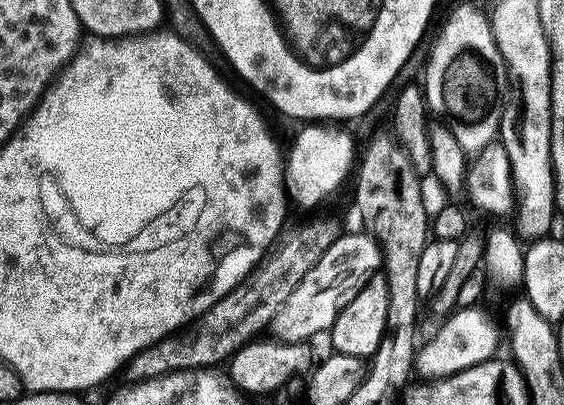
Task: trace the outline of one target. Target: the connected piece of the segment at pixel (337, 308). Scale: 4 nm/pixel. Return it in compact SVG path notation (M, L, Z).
M339 234L334 243L328 245L324 257L304 273L304 281L292 289L288 301L276 309L268 326L269 333L274 334L271 336L280 343L305 343L321 331L322 334L329 332L342 311L342 304L351 299L381 267L382 248L373 235Z

